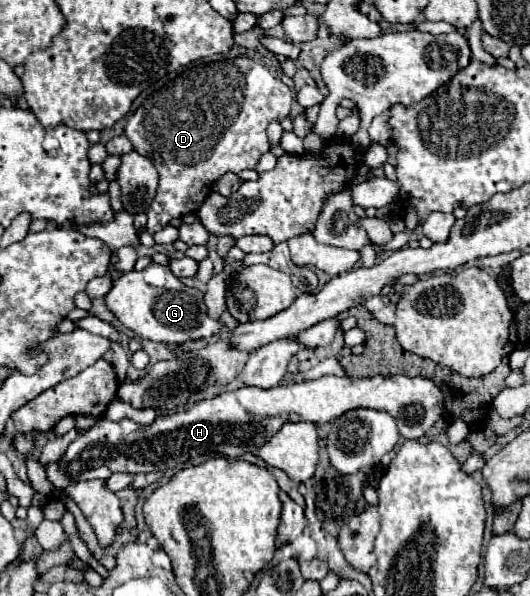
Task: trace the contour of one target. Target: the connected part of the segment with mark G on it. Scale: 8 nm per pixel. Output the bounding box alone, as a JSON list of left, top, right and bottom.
[105,263,221,343]

